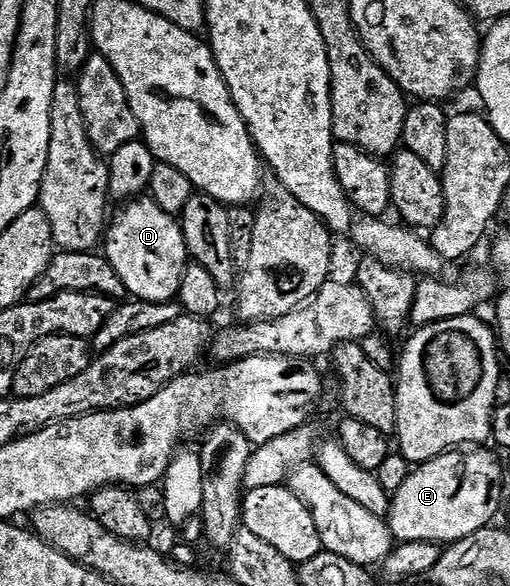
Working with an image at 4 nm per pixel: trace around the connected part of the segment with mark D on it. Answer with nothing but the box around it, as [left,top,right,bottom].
[106,196,190,302]

